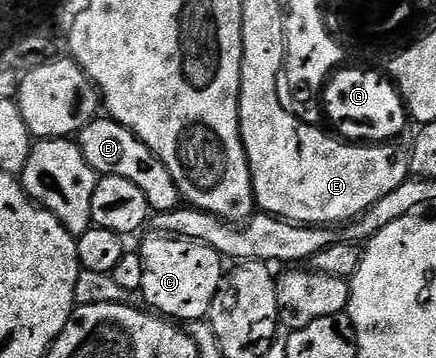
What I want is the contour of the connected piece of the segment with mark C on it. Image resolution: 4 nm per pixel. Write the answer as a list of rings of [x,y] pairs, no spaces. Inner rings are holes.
[[[150,235],[138,246],[141,263],[145,267],[145,279],[141,297],[148,301],[156,314],[176,323],[199,321],[208,316],[211,304],[225,276],[224,258],[213,247],[200,241],[186,241],[183,237]]]

